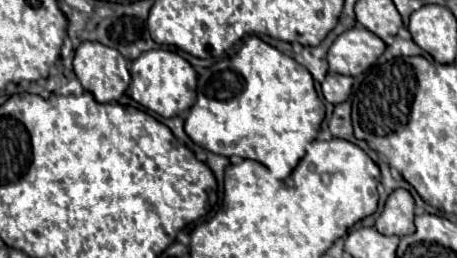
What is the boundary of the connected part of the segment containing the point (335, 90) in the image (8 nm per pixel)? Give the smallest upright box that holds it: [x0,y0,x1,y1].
[322,73,352,105]

